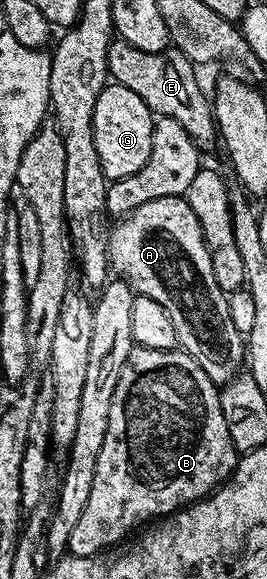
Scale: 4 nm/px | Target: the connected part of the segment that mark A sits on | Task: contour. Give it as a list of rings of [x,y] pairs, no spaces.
[[[171,195],[170,197],[158,197],[154,201],[148,201],[146,205],[140,205],[138,209],[131,211],[126,217],[119,220],[120,223],[111,228],[108,233],[108,261],[111,270],[121,279],[128,282],[128,286],[136,292],[137,295],[150,297],[150,301],[158,301],[170,313],[170,321],[174,321],[174,331],[176,333],[176,342],[183,350],[187,351],[190,358],[198,361],[210,377],[210,381],[217,385],[229,383],[231,379],[241,374],[246,367],[246,339],[245,336],[238,333],[238,325],[234,325],[234,317],[230,317],[230,305],[228,304],[228,295],[220,288],[218,281],[214,278],[214,265],[210,265],[210,249],[202,237],[202,225],[198,225],[198,217],[194,217],[194,209],[190,209],[187,198],[183,195]]]

